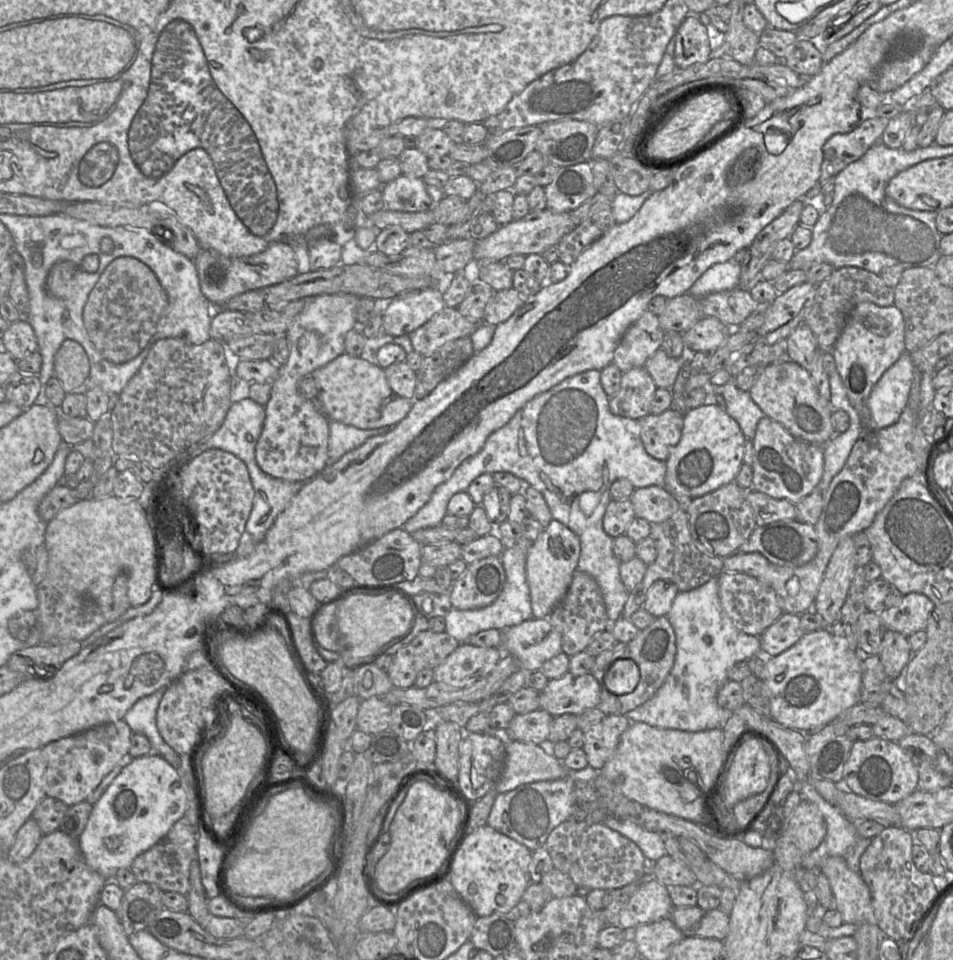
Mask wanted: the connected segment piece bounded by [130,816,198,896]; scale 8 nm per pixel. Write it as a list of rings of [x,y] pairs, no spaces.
[[[186,816],[180,818],[170,831],[153,847],[140,854],[130,869],[137,881],[157,885],[164,892],[178,892],[187,896],[189,892],[190,865],[197,859],[197,829]]]

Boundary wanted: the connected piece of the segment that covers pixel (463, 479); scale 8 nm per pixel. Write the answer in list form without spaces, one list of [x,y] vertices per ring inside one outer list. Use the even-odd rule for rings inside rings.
[[[590,369],[567,377],[546,392],[537,395],[519,409],[513,418],[502,428],[493,432],[482,450],[466,459],[454,471],[449,480],[441,484],[430,500],[402,527],[410,534],[441,525],[447,514],[447,505],[453,495],[467,491],[469,485],[484,473],[509,472],[518,477],[525,486],[532,486],[544,497],[553,519],[571,529],[580,540],[580,556],[577,570],[590,574],[597,582],[605,603],[607,616],[612,624],[622,617],[629,592],[626,590],[619,571],[620,561],[613,552],[613,540],[603,529],[603,516],[610,495],[611,484],[619,478],[625,478],[635,488],[646,486],[664,486],[665,461],[650,456],[642,443],[640,426],[637,419],[613,414],[609,407],[610,397],[605,393],[600,370]]]

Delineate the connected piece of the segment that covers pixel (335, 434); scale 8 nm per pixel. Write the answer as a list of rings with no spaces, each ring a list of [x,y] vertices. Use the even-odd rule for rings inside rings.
[[[329,420],[330,436],[328,445],[328,464],[339,460],[344,454],[361,446],[368,438],[386,434],[393,427],[375,429],[349,428],[342,422]]]

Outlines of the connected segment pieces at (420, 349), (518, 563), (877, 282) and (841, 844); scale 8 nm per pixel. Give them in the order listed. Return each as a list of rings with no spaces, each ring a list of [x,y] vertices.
[[[445,306],[409,335],[414,350],[426,357],[449,341],[470,336],[480,324],[464,317],[457,308]]]
[[[504,549],[500,558],[505,571],[505,584],[498,598],[489,606],[476,610],[452,609],[445,618],[445,632],[458,642],[466,642],[471,636],[490,629],[505,631],[533,618],[530,589],[526,579],[526,555],[516,549]]]
[[[842,267],[822,281],[816,290],[814,303],[805,315],[804,323],[814,334],[819,349],[831,352],[841,335],[850,313],[861,302],[871,302],[880,307],[892,306],[894,289],[889,287],[878,274],[859,267]]]
[[[797,781],[802,799],[813,802],[819,809],[825,824],[826,836],[819,849],[831,856],[844,857],[848,867],[859,872],[860,857],[871,842],[857,834],[856,824],[846,818],[837,806],[825,800],[808,781]]]

